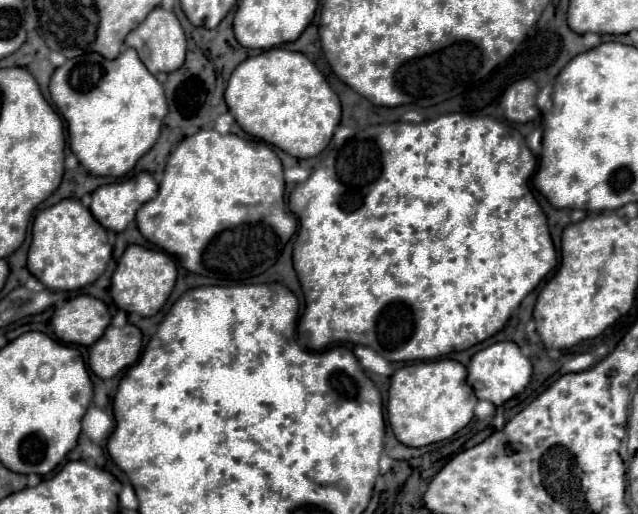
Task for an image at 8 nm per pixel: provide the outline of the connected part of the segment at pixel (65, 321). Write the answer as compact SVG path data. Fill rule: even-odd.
M91 295L69 299L51 317L51 327L57 339L75 345L93 345L105 333L111 315L103 301Z

